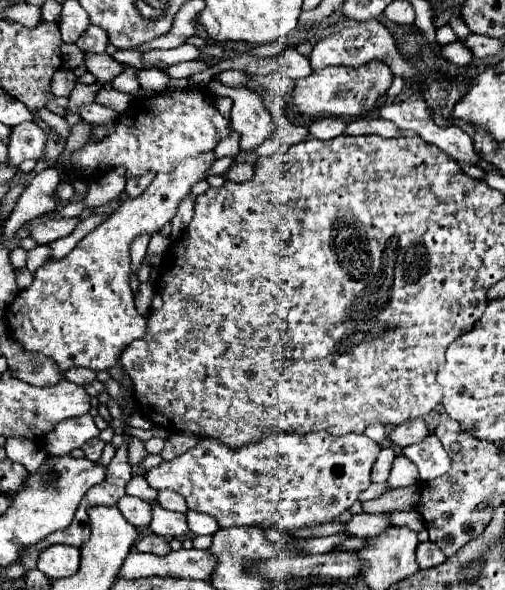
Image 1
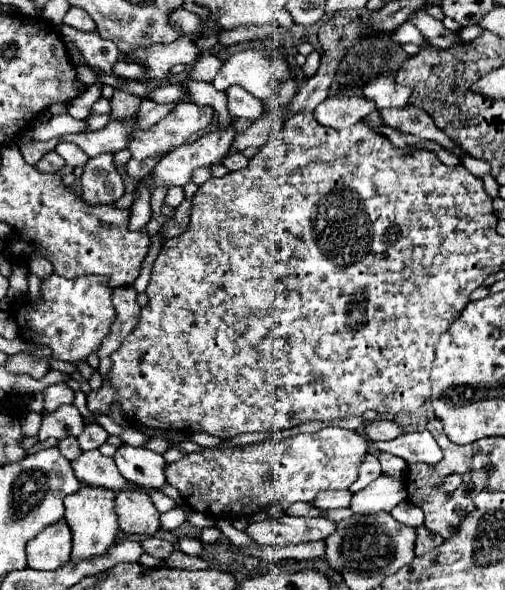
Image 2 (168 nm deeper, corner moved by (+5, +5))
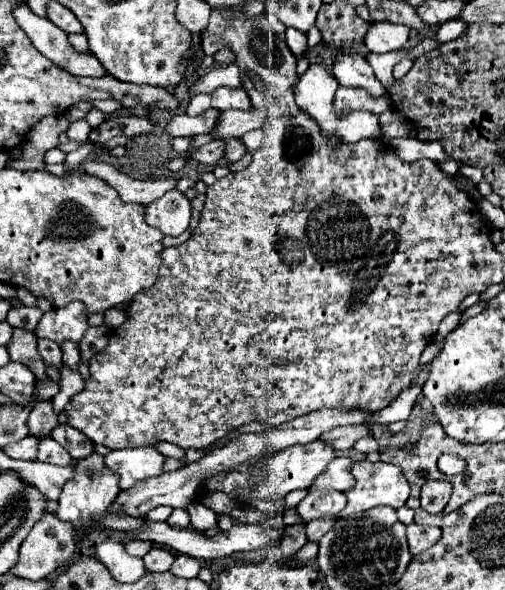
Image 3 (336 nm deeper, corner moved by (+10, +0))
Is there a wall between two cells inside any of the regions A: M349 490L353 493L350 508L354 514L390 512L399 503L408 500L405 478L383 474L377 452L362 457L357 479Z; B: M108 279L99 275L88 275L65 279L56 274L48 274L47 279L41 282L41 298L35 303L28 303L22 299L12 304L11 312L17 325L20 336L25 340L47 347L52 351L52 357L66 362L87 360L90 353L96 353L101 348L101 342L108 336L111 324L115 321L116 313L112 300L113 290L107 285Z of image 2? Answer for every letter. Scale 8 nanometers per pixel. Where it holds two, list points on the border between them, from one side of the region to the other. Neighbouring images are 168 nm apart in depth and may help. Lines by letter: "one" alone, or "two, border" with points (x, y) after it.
A: two, border (381, 471), (372, 481), (353, 494)
B: one

